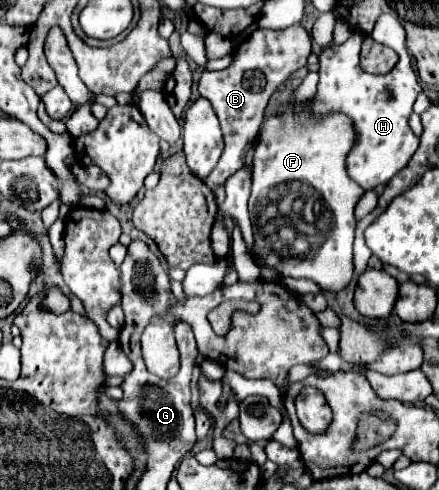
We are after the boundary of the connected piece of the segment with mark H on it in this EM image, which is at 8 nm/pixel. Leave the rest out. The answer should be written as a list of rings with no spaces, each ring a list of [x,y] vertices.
[[[354,31],[354,35],[346,43],[330,45],[322,51],[320,83],[318,93],[312,101],[312,109],[314,113],[342,111],[352,117],[360,133],[360,141],[356,143],[356,149],[352,149],[352,153],[348,155],[348,173],[364,189],[374,189],[376,185],[388,183],[400,169],[404,169],[418,147],[418,137],[408,127],[408,117],[422,87],[418,85],[410,55],[404,47],[398,49],[400,61],[390,73],[364,73],[358,65],[358,55],[366,35],[368,33]]]

